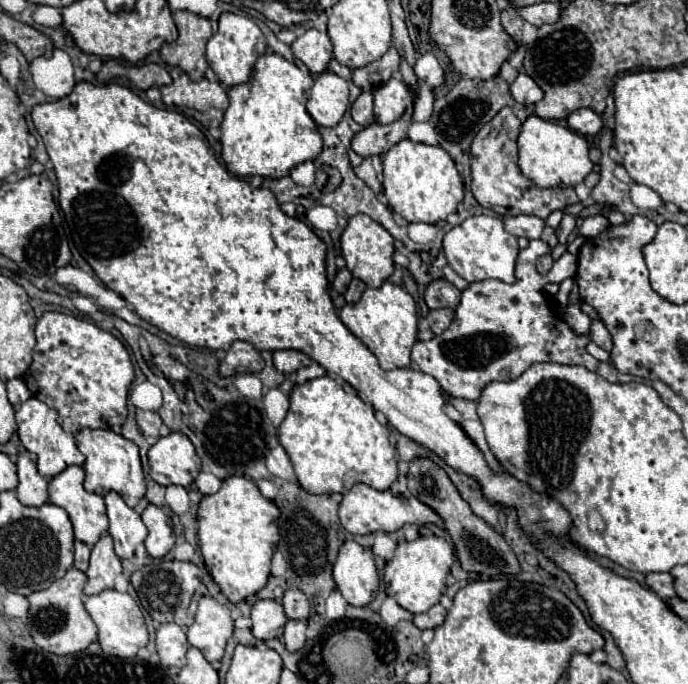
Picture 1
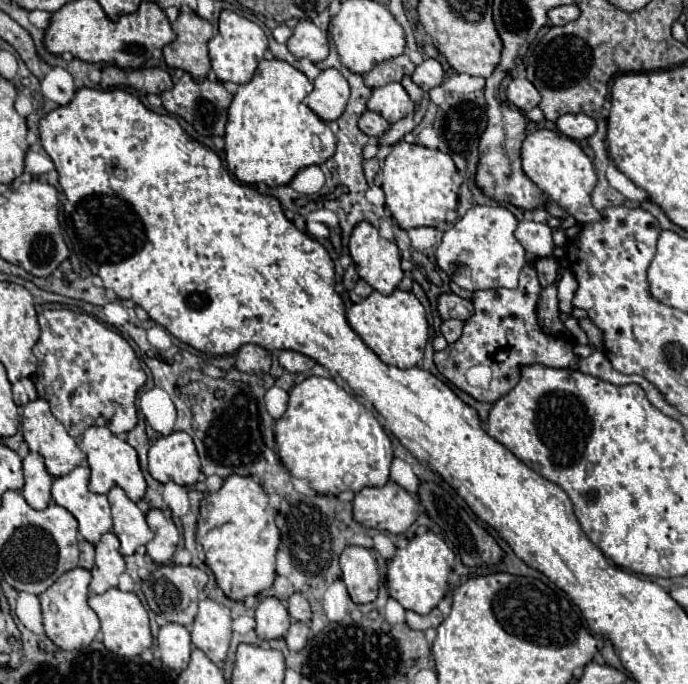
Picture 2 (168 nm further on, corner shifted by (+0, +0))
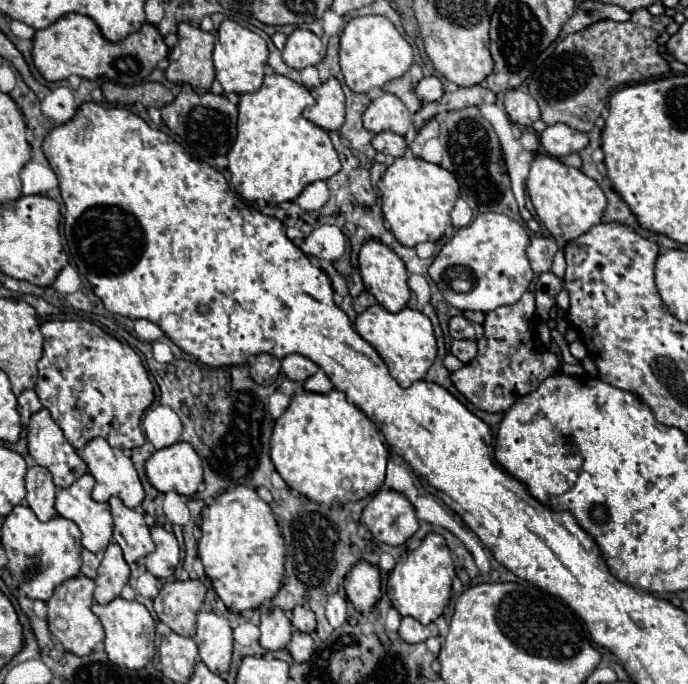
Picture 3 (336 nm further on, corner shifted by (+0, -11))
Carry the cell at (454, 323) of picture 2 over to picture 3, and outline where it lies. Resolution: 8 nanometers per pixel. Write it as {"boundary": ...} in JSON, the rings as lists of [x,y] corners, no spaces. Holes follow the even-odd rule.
{"boundary":[[[453,340],[451,342],[451,354],[457,356],[461,362],[469,362],[477,352],[475,340]]]}

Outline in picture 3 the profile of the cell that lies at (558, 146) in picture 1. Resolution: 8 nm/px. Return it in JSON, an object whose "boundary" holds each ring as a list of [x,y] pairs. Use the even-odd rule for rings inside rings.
{"boundary":[[[541,152],[533,156],[531,170],[527,176],[527,192],[537,210],[537,216],[541,218],[541,222],[547,226],[547,230],[553,234],[553,238],[561,248],[569,240],[575,240],[575,236],[581,236],[591,226],[599,224],[607,204],[603,190],[593,178],[585,176],[579,168],[565,166],[557,158]]]}

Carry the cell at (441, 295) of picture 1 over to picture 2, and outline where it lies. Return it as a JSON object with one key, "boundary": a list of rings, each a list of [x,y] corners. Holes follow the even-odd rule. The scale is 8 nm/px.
{"boundary":[[[447,293],[447,295],[439,297],[437,309],[439,309],[439,315],[443,319],[461,319],[461,321],[467,321],[471,317],[471,313],[473,313],[473,303],[457,297],[455,293]]]}

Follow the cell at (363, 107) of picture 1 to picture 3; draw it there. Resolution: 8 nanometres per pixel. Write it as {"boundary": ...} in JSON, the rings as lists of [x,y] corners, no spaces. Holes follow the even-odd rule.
{"boundary":[[[379,132],[373,136],[371,140],[371,146],[377,150],[377,152],[383,152],[383,154],[391,154],[395,158],[403,156],[405,154],[405,138],[395,134],[395,132]]]}

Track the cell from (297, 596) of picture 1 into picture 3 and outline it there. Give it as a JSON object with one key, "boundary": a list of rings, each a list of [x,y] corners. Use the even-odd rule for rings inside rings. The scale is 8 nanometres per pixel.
{"boundary":[[[295,606],[291,622],[299,632],[309,632],[311,634],[315,630],[315,614],[307,606]]]}

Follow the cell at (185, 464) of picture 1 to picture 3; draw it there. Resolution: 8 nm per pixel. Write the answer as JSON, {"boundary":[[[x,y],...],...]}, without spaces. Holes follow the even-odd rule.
{"boundary":[[[187,442],[157,450],[145,464],[149,482],[159,492],[177,492],[183,496],[195,496],[203,482],[201,460]]]}

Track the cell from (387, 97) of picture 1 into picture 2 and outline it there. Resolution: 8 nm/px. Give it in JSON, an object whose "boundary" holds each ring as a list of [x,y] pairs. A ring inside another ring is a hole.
{"boundary":[[[387,83],[371,93],[367,101],[367,109],[379,113],[389,123],[397,123],[413,109],[413,103],[401,83]]]}

